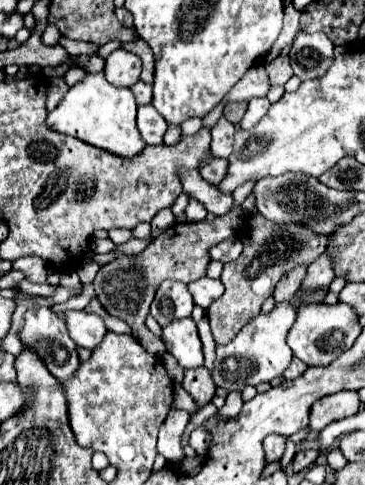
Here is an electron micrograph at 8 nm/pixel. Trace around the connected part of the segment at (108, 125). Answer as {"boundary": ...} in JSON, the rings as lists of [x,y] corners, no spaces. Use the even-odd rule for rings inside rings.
{"boundary":[[[87,73],[87,77],[81,83],[73,85],[67,91],[59,107],[47,115],[47,125],[59,133],[81,139],[93,147],[131,159],[147,147],[135,125],[135,115],[137,103],[129,89],[113,87],[103,73]]]}

